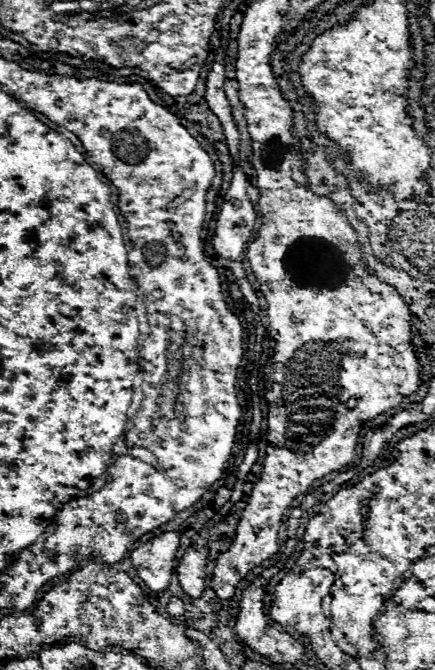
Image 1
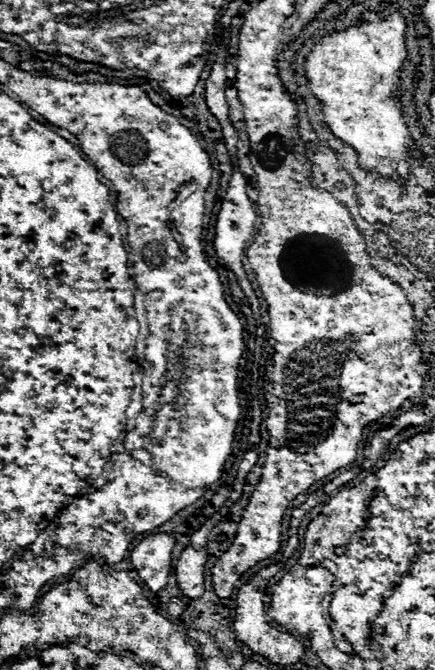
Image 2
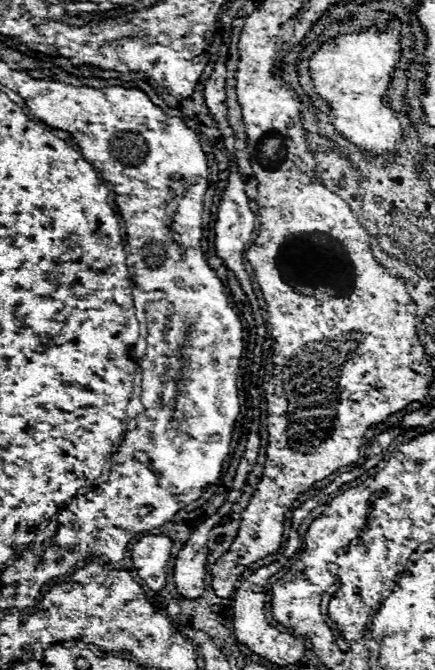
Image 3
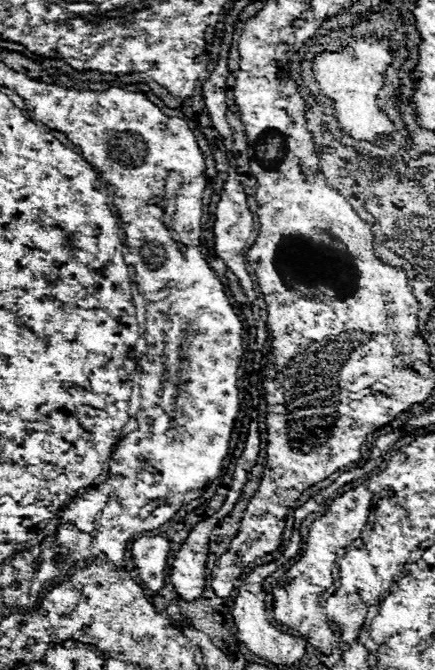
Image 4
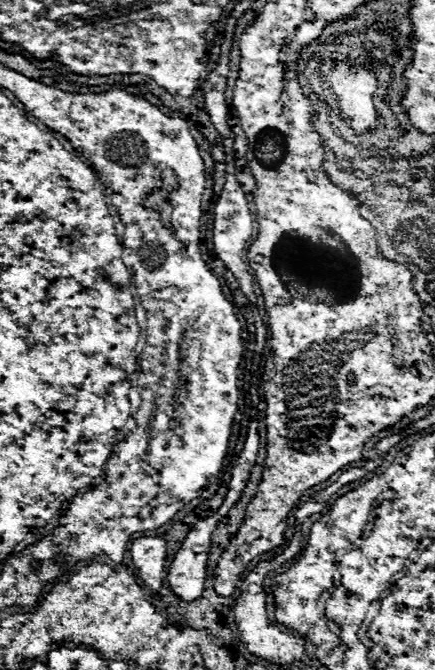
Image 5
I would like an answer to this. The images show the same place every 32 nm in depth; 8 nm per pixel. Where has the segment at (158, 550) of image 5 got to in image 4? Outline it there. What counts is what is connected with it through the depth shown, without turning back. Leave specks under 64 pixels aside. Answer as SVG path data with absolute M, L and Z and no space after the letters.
M142 536L130 549L134 566L150 590L164 588L166 582L166 562L170 552L168 538L162 536Z

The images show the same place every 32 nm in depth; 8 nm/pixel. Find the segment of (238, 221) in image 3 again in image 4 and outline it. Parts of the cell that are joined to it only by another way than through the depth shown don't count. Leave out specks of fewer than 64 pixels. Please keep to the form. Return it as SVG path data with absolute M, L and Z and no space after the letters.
M228 174L228 180L226 180L226 186L224 186L224 192L222 192L222 198L216 206L216 222L214 222L214 250L216 254L224 260L224 264L236 274L244 294L248 296L250 302L256 300L256 292L252 288L252 280L250 280L250 274L246 272L246 264L244 264L244 252L246 252L246 246L248 246L248 240L252 236L252 230L254 230L254 214L250 212L248 208L248 200L246 200L246 194L244 194L244 186L242 182L238 180L238 174Z

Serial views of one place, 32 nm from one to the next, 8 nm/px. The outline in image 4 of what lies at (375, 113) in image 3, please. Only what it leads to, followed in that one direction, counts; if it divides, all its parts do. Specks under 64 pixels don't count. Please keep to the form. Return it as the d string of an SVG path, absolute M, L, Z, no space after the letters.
M358 36L346 38L340 44L340 52L320 52L312 60L312 72L318 82L318 88L324 96L334 100L334 116L340 128L358 142L384 144L386 134L398 132L396 122L378 106L378 92L384 86L386 70L394 60L392 38L374 38L374 36Z

